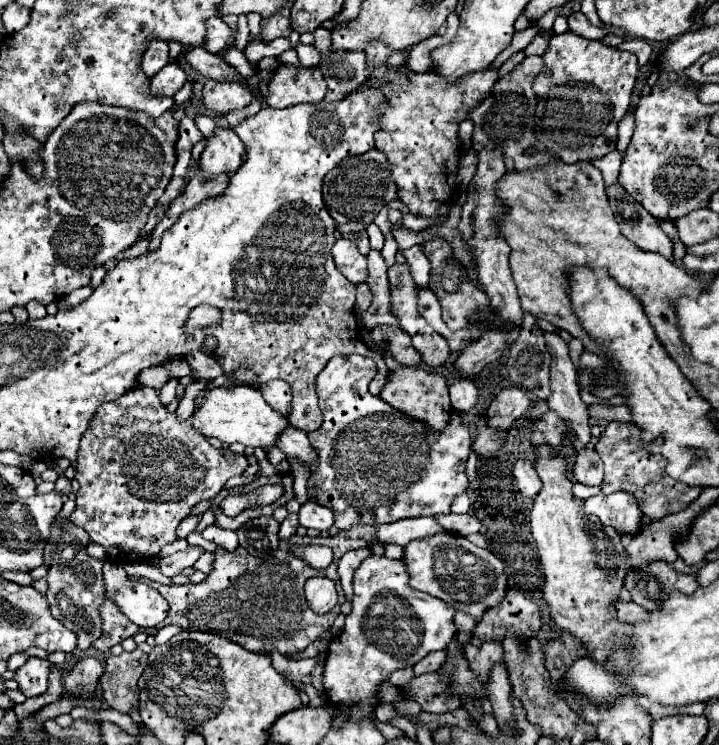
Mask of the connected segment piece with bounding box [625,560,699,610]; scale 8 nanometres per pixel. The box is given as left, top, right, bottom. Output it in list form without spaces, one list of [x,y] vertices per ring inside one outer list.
[[[655,560],[643,568],[633,568],[625,576],[625,588],[633,600],[647,610],[655,610],[673,590],[691,594],[699,588],[693,574],[679,574],[671,564]]]

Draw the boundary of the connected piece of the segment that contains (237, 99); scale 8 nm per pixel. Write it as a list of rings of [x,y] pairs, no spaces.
[[[207,80],[203,86],[203,102],[209,110],[225,114],[235,108],[245,108],[251,102],[251,92],[243,86],[239,80],[223,80],[223,82],[213,82]]]

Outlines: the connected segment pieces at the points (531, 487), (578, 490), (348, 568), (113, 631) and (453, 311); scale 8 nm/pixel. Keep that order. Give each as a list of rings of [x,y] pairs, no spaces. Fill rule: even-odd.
[[[519,460],[519,462],[515,462],[513,476],[515,476],[517,486],[519,486],[519,490],[521,490],[523,496],[535,498],[539,494],[541,480],[539,480],[539,476],[537,476],[531,460]]]
[[[575,484],[575,486],[573,486],[573,492],[575,492],[575,496],[577,496],[577,498],[581,498],[581,500],[587,500],[587,498],[591,498],[591,496],[595,496],[595,494],[601,494],[601,486]]]
[[[359,548],[359,550],[349,550],[341,556],[339,560],[339,578],[341,578],[341,584],[343,584],[343,590],[345,590],[345,596],[347,600],[353,598],[353,590],[351,590],[351,578],[353,578],[353,572],[359,568],[359,564],[371,556],[371,550],[369,548]]]
[[[105,600],[99,608],[99,612],[103,618],[103,634],[99,640],[93,642],[95,650],[99,650],[99,652],[109,652],[111,646],[133,636],[135,632],[141,632],[141,628],[137,624],[131,624],[131,620],[127,620],[127,616],[123,616],[123,612],[119,612],[119,606],[113,604],[113,600]]]
[[[469,276],[459,280],[459,290],[457,292],[447,292],[439,280],[431,278],[429,288],[435,292],[435,296],[441,302],[443,310],[443,322],[451,330],[459,330],[467,324],[467,318],[477,312],[479,306],[489,306],[489,298],[483,290],[479,290]]]

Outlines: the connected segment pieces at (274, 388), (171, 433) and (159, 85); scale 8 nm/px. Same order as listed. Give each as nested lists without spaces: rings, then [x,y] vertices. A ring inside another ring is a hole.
[[[273,380],[273,382],[265,384],[265,386],[261,386],[261,392],[263,392],[263,396],[269,400],[269,404],[275,410],[279,410],[279,412],[283,412],[287,416],[287,412],[289,412],[287,406],[291,402],[291,388],[289,388],[289,384]]]
[[[139,386],[119,400],[103,404],[83,434],[75,468],[75,478],[79,482],[75,494],[77,508],[69,520],[83,526],[91,540],[105,548],[107,560],[113,564],[147,562],[157,556],[165,544],[177,540],[175,530],[195,504],[217,496],[225,482],[231,476],[239,476],[247,466],[245,456],[227,452],[225,448],[213,448],[207,436],[199,434],[193,426],[193,418],[181,422],[177,414],[161,406],[157,396],[151,396],[151,388]]]
[[[169,62],[151,78],[151,92],[157,96],[173,96],[187,82],[187,74],[175,62]]]

